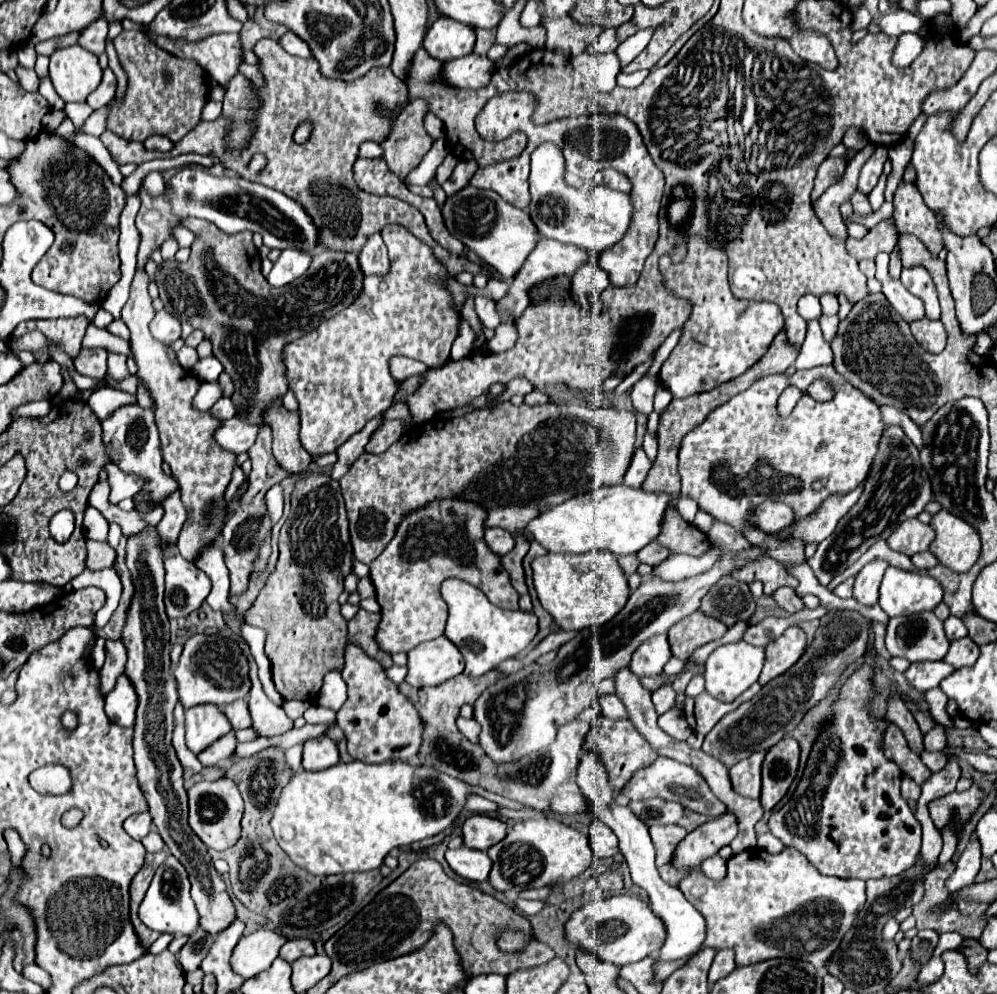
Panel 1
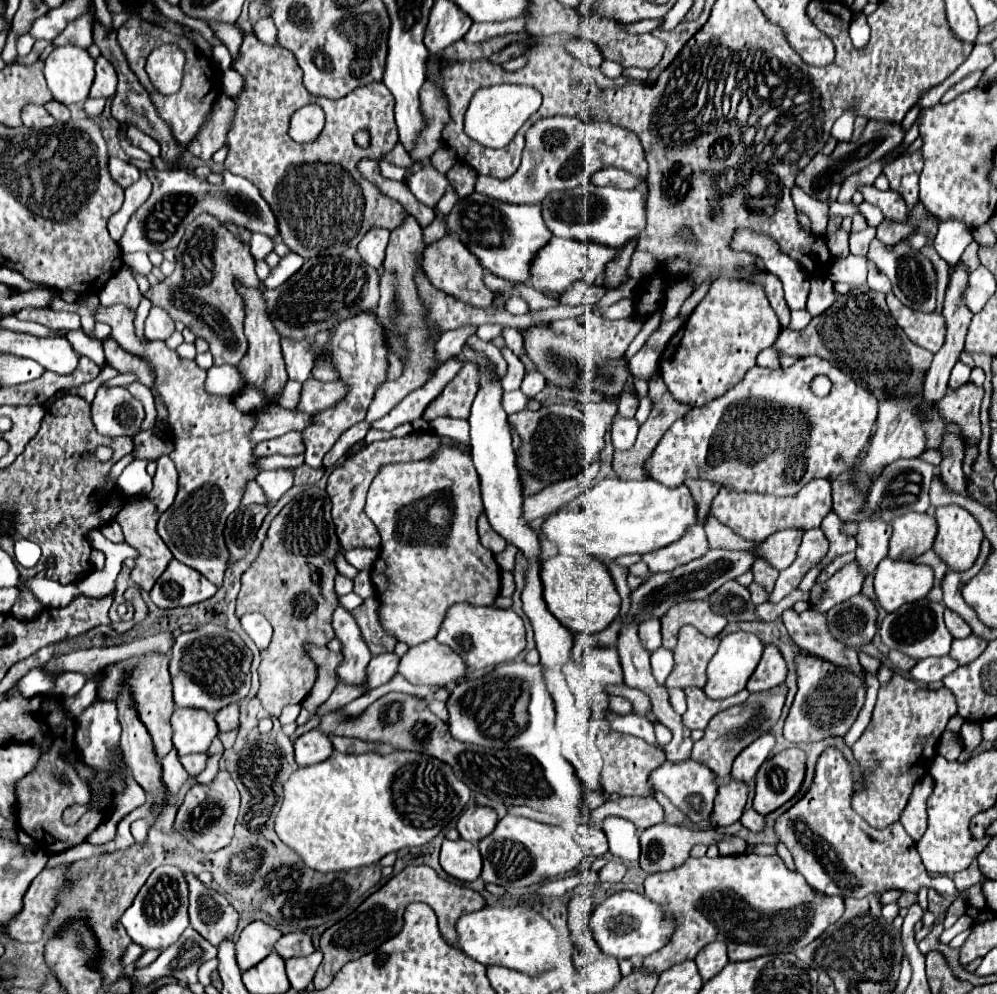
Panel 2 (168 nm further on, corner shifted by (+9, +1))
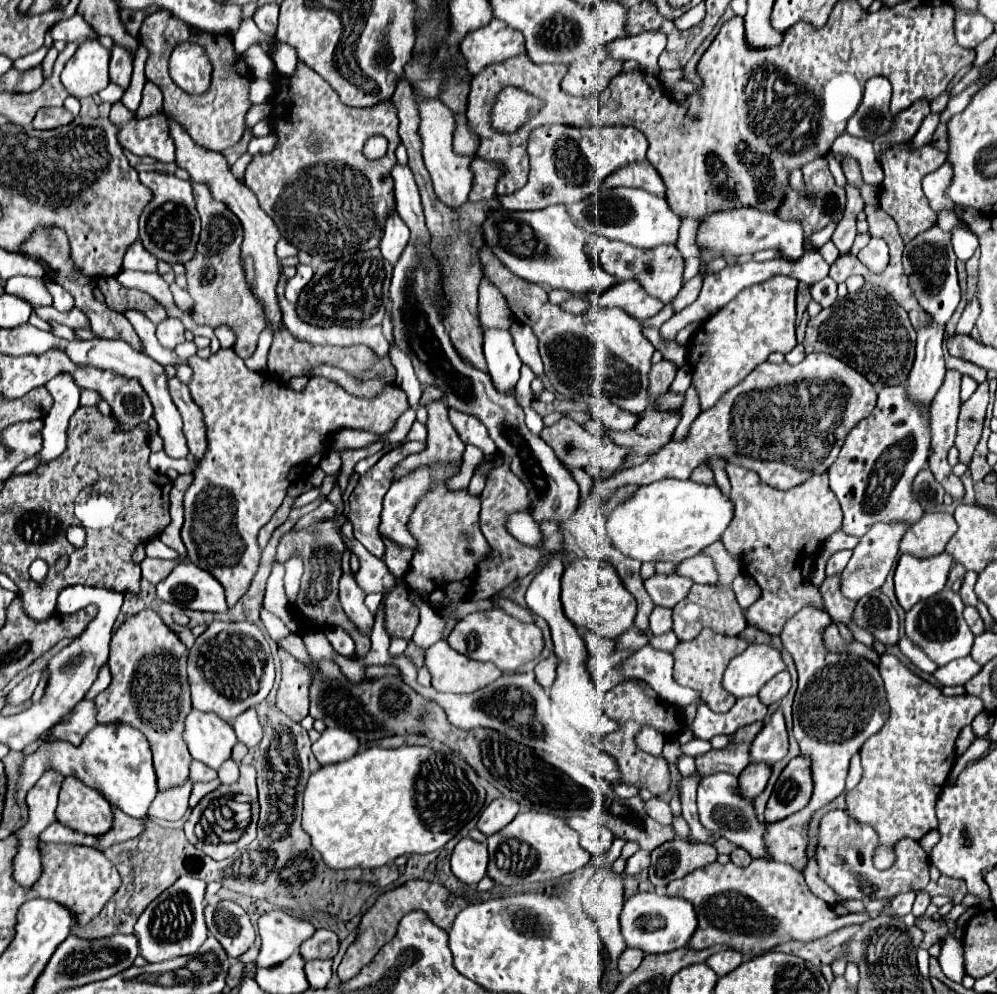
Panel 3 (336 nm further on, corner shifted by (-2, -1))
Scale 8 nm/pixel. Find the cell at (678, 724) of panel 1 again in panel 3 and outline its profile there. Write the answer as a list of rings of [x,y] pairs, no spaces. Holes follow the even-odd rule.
[[[691,740],[691,742],[683,744],[681,748],[683,748],[683,754],[687,754],[687,756],[699,756],[699,754],[709,752],[711,744],[709,742],[701,742],[701,740]]]

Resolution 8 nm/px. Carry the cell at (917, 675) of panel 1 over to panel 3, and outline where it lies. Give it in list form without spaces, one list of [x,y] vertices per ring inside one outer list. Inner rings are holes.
[[[965,656],[937,668],[933,676],[941,686],[965,686],[967,680],[971,680],[979,670],[981,666],[971,656]]]

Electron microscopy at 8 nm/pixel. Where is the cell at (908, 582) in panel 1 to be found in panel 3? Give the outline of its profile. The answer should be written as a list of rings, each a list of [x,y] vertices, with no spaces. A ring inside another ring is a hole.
[[[943,552],[931,558],[903,554],[895,570],[895,594],[901,608],[907,612],[919,600],[927,600],[945,588],[953,558]]]

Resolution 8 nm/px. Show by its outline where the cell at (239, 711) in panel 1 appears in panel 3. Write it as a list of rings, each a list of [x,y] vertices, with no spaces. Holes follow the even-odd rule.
[[[249,708],[241,716],[237,716],[233,720],[233,728],[235,728],[235,734],[237,734],[239,742],[243,742],[249,748],[257,746],[261,742],[261,738],[263,738],[263,726],[259,724],[255,708]]]

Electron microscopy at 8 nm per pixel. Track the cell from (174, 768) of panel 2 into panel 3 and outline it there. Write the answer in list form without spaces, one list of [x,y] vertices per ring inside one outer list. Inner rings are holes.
[[[191,780],[173,790],[159,792],[153,804],[149,806],[147,814],[155,818],[163,818],[163,820],[179,820],[187,812],[189,794],[191,794]]]

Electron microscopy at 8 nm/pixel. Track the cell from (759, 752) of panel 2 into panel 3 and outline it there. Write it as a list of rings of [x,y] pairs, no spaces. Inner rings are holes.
[[[777,708],[763,724],[761,732],[751,742],[751,762],[765,762],[775,764],[777,760],[785,758],[787,754],[787,728],[783,712]]]

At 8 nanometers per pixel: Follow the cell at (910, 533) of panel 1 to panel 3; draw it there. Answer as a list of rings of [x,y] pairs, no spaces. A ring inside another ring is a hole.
[[[925,514],[901,540],[901,554],[913,554],[917,558],[941,554],[955,532],[957,522],[951,514]]]

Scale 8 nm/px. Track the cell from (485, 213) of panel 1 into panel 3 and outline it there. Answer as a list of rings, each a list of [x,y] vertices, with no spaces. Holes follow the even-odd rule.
[[[547,206],[535,212],[509,212],[493,210],[483,224],[483,234],[487,246],[495,252],[503,264],[527,282],[541,284],[549,290],[565,288],[575,294],[603,294],[607,288],[613,288],[617,280],[607,274],[601,266],[593,266],[585,254],[587,232],[573,224],[567,208]]]

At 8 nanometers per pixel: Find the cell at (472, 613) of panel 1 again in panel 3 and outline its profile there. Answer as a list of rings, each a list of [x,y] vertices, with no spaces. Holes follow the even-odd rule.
[[[501,608],[467,614],[463,620],[459,620],[459,624],[455,624],[453,632],[447,636],[447,642],[455,652],[479,662],[493,662],[503,672],[515,672],[525,662],[537,658],[545,644],[543,634],[535,624],[525,624]]]

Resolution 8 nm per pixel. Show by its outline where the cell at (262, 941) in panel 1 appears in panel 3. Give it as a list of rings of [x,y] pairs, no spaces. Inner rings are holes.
[[[269,910],[259,918],[261,952],[257,958],[259,968],[271,968],[287,960],[299,950],[303,940],[313,936],[315,926],[283,910]]]

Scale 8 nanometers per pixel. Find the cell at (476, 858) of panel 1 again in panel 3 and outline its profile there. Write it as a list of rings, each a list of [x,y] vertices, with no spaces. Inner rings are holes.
[[[471,838],[459,840],[451,856],[453,874],[465,884],[477,884],[487,872],[487,846]]]

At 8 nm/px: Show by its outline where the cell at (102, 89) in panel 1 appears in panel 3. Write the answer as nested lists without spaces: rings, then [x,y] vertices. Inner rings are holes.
[[[115,44],[111,50],[111,62],[109,62],[111,82],[123,88],[129,88],[131,72],[133,72],[133,54],[127,52],[127,48],[121,48],[119,44]]]

